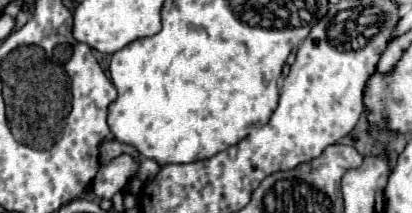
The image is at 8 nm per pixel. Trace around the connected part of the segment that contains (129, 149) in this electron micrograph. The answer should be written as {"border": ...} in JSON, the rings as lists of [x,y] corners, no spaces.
{"border":[[[108,138],[108,140],[104,140],[104,142],[100,144],[100,164],[106,164],[106,162],[110,162],[112,158],[116,158],[116,156],[120,156],[120,154],[130,154],[130,156],[134,156],[134,158],[140,156],[134,146],[122,144],[122,142],[114,140],[114,138]]]}

